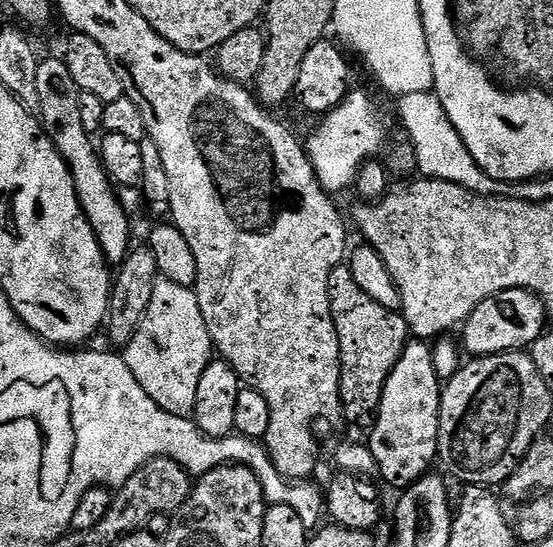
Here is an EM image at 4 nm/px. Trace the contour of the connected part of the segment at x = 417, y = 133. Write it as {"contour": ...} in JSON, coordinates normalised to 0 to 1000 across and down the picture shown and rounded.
{"contour":[[[769,166],[767,170],[749,170],[729,174],[718,183],[720,210],[727,216],[727,232],[734,238],[734,247],[741,252],[741,261],[749,267],[749,283],[756,289],[756,305],[765,322],[781,327],[801,327],[812,335],[830,335],[844,349],[855,349],[861,356],[873,360],[897,360],[906,340],[897,336],[897,329],[882,324],[857,298],[857,291],[846,280],[839,258],[825,243],[825,236],[814,227],[814,218],[803,207],[799,188],[792,176]]]}

